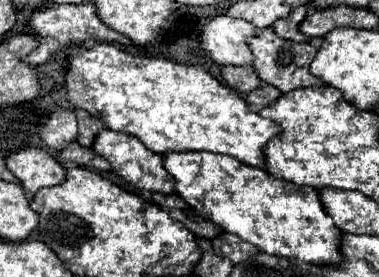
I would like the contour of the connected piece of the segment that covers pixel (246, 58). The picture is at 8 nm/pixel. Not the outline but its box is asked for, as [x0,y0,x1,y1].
[199,16,253,66]

